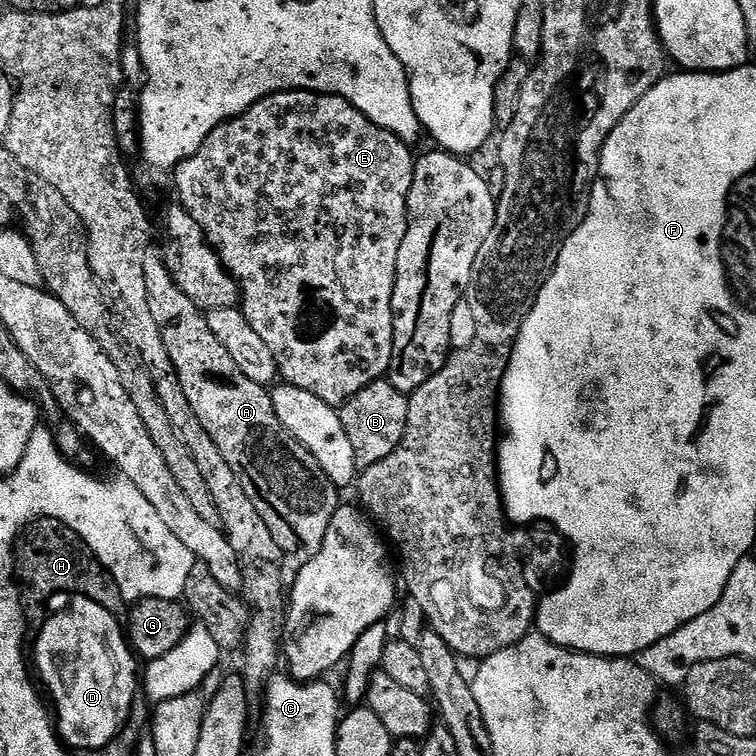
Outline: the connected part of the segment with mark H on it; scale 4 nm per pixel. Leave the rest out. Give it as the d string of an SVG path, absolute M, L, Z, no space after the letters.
M41 516L32 521L16 537L14 549L14 572L22 587L28 591L32 600L44 600L47 596L56 596L59 592L68 592L72 596L85 596L106 610L120 614L125 611L126 601L122 590L105 572L94 553L74 534L71 523L63 524L51 516Z

